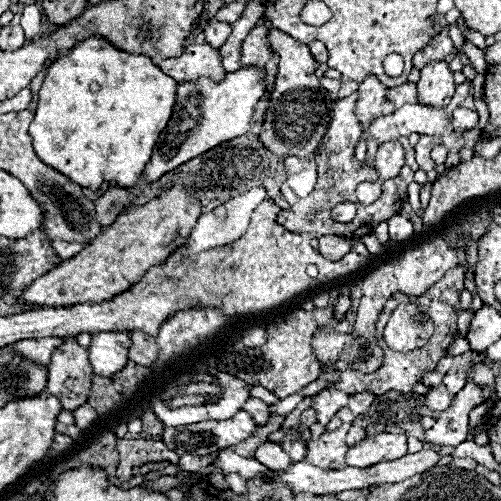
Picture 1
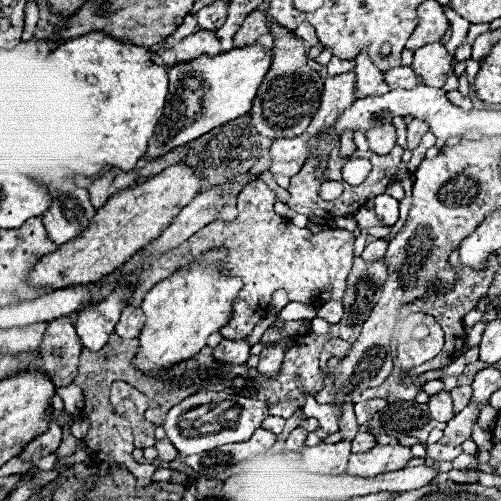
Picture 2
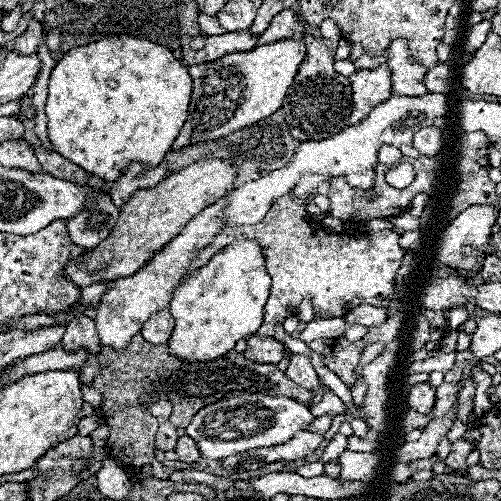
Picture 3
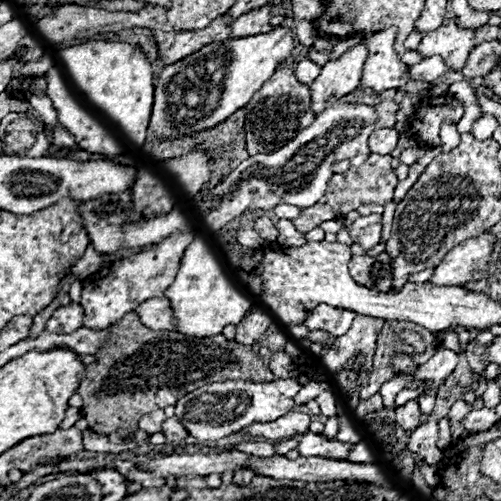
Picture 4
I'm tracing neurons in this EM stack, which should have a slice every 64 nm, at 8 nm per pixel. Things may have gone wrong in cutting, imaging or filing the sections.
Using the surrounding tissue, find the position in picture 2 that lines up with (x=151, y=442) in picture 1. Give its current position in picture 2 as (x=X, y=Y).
(x=169, y=469)

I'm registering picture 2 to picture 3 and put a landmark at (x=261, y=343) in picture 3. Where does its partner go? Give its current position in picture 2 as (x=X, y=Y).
(x=233, y=340)

